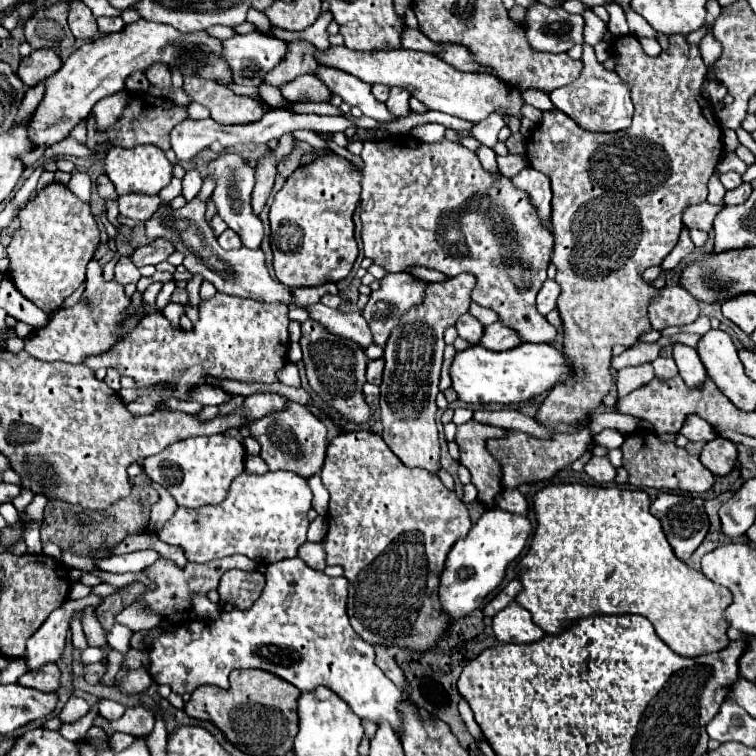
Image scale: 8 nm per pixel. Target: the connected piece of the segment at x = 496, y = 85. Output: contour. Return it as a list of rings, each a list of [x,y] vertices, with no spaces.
[[[345,45],[339,47],[331,47],[325,53],[315,51],[315,57],[319,63],[327,65],[327,67],[335,67],[341,69],[345,73],[351,73],[355,77],[359,77],[361,81],[375,85],[399,85],[407,91],[411,91],[411,95],[415,99],[419,99],[421,103],[425,103],[429,109],[437,109],[443,113],[449,113],[453,117],[471,121],[471,123],[479,123],[483,119],[487,119],[491,113],[497,113],[501,117],[517,117],[521,119],[521,107],[525,105],[521,91],[515,91],[513,87],[507,87],[507,83],[495,79],[493,75],[483,75],[483,73],[463,73],[457,71],[455,67],[451,67],[449,63],[445,63],[443,59],[439,59],[437,55],[431,53],[419,53],[419,51],[351,51]]]

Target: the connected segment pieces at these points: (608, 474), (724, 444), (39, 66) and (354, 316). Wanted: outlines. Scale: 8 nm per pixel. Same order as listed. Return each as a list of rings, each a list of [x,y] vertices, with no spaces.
[[[591,455],[591,459],[585,465],[585,473],[591,479],[595,479],[597,483],[611,483],[615,479],[615,475],[617,475],[617,469],[611,465],[611,461],[609,461],[607,455],[605,457]]]
[[[717,437],[717,439],[705,443],[699,459],[713,475],[723,477],[723,475],[729,475],[735,467],[737,447],[731,441],[723,439],[723,437]]]
[[[37,49],[29,57],[21,59],[17,77],[27,85],[35,87],[37,83],[51,77],[61,67],[61,57],[51,49]]]
[[[323,303],[307,305],[303,309],[307,309],[309,317],[313,321],[321,323],[325,327],[325,331],[329,331],[341,339],[349,339],[363,349],[371,345],[371,331],[369,331],[367,321],[363,319],[363,315],[359,311],[343,313],[339,309],[329,309]]]

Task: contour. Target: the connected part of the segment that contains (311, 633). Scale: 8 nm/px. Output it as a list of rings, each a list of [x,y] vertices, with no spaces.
[[[299,557],[283,559],[279,563],[267,565],[267,585],[261,597],[251,609],[231,609],[221,613],[217,619],[189,619],[171,631],[163,631],[149,645],[149,675],[159,685],[169,685],[173,693],[193,693],[201,685],[217,685],[221,689],[229,687],[229,673],[233,669],[263,669],[269,671],[299,691],[313,691],[319,685],[335,691],[349,707],[365,719],[379,721],[387,719],[391,727],[399,733],[401,719],[397,705],[403,693],[375,667],[373,645],[365,643],[349,625],[347,617],[347,581],[343,577],[327,577],[321,571],[307,567]]]

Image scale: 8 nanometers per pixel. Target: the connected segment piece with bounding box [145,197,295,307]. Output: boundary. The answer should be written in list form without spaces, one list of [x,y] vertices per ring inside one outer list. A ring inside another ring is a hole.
[[[197,197],[177,211],[171,211],[167,205],[161,205],[157,213],[145,223],[145,233],[149,239],[157,239],[157,237],[169,239],[177,247],[177,251],[185,253],[183,265],[189,269],[189,273],[203,275],[203,279],[213,283],[221,293],[233,297],[247,297],[255,301],[263,299],[265,303],[285,303],[289,307],[295,305],[291,287],[285,287],[269,277],[261,249],[251,251],[241,247],[237,251],[223,251],[219,247],[213,231],[207,227],[207,223],[203,223],[203,207],[205,203]]]

